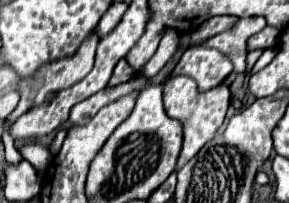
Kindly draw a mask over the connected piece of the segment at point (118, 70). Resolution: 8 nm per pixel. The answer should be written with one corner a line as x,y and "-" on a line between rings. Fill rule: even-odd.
119,62
113,70
113,76
109,80
109,84
119,84
119,82
125,82
131,78
131,74
135,74
135,70
127,64
127,62

